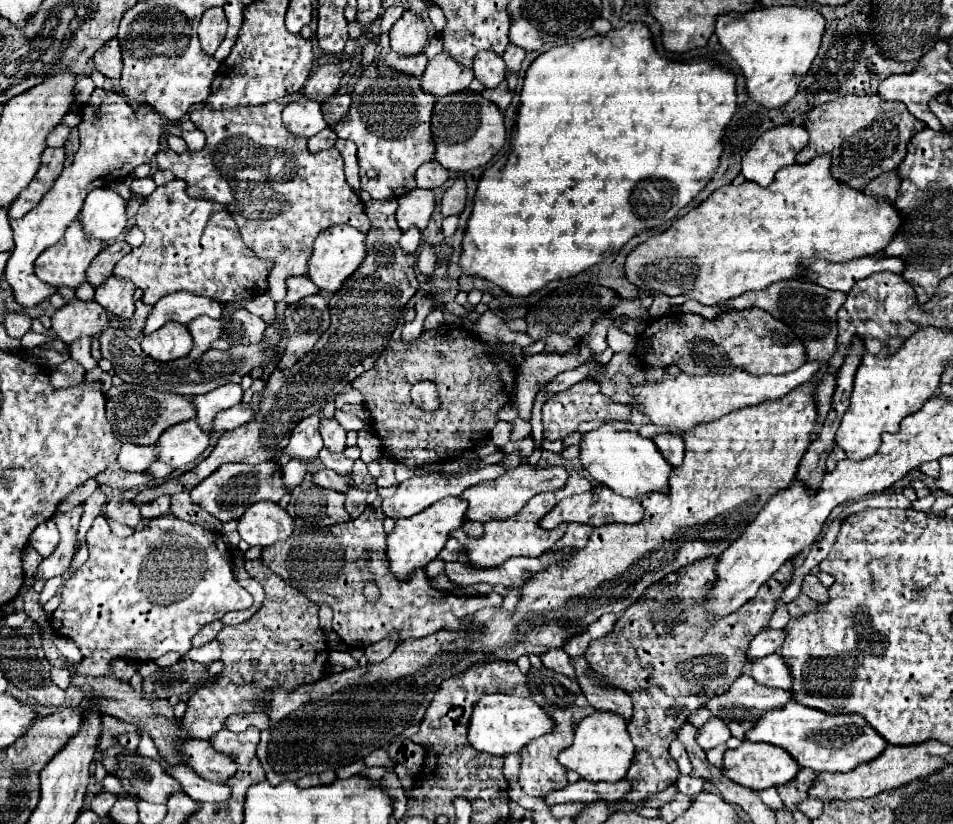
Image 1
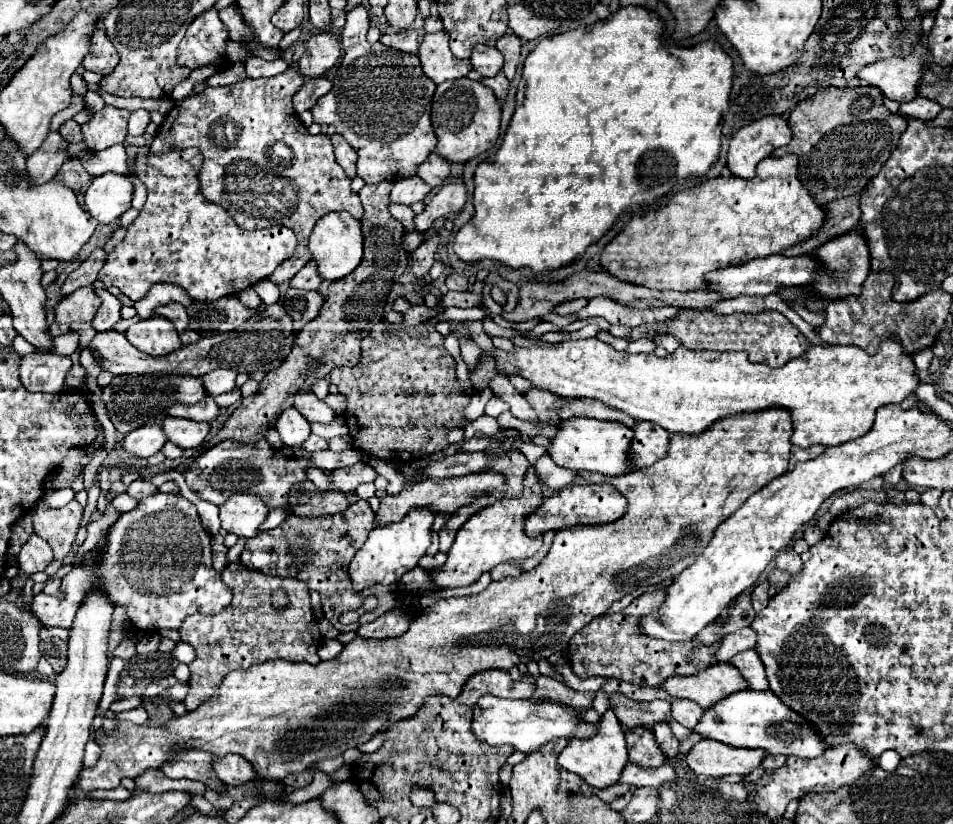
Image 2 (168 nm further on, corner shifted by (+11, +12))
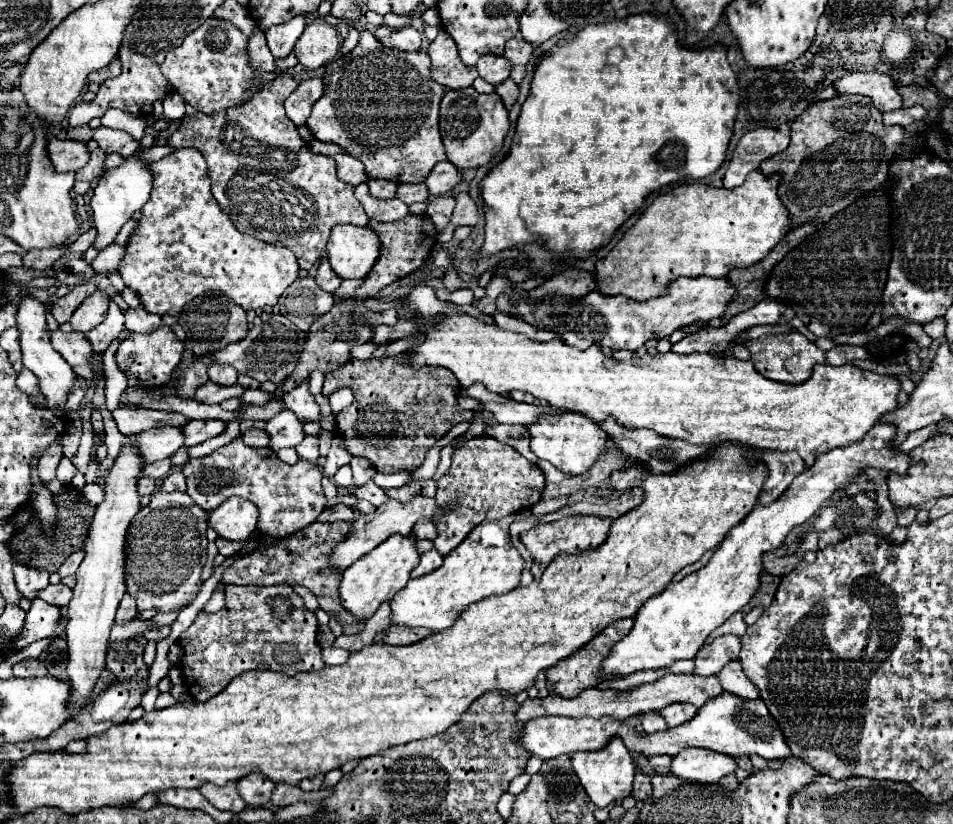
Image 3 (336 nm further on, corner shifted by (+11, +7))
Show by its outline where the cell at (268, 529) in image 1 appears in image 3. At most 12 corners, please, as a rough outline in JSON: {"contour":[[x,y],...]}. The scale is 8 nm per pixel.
{"contour":[[228,497],[208,515],[218,537],[246,541],[256,505]]}

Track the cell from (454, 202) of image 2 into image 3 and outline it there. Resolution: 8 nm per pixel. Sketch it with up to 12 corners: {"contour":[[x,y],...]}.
{"contour":[[468,193],[456,195],[450,225],[438,235],[448,243],[458,227],[478,223],[476,203]]}

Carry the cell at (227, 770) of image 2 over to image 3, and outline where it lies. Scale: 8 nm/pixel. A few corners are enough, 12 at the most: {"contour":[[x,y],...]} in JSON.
{"contour":[[262,773],[238,781],[238,793],[250,807],[264,807],[274,783]]}

